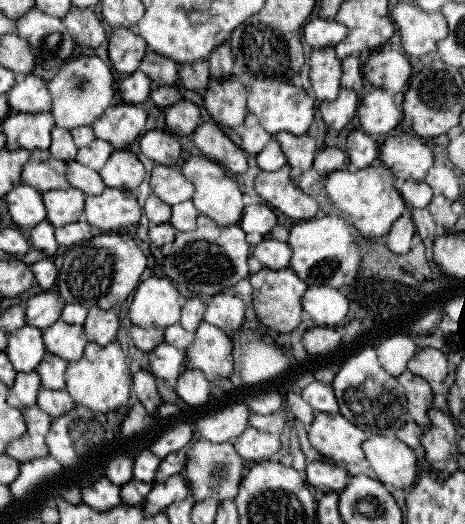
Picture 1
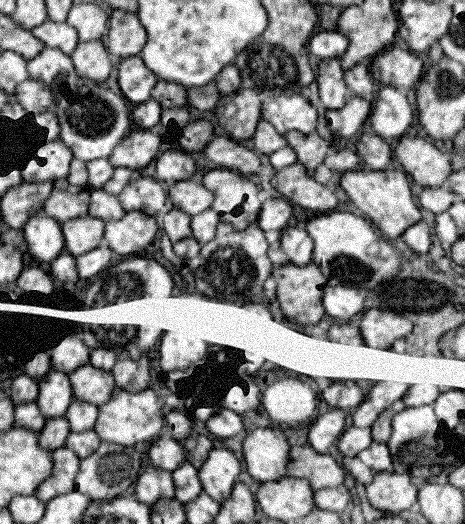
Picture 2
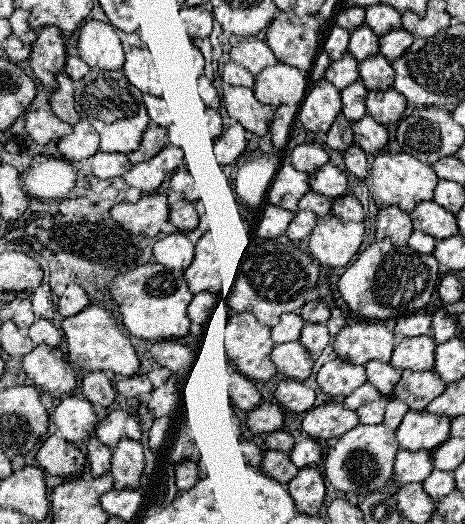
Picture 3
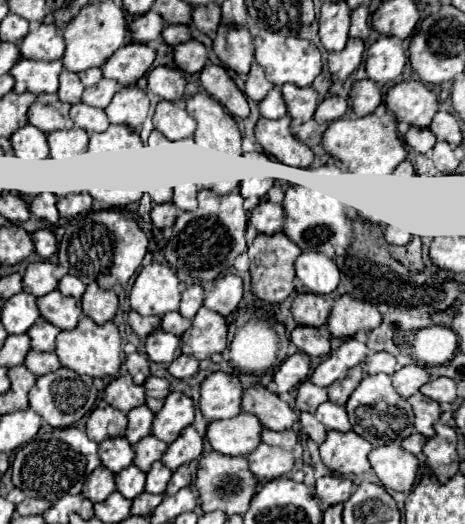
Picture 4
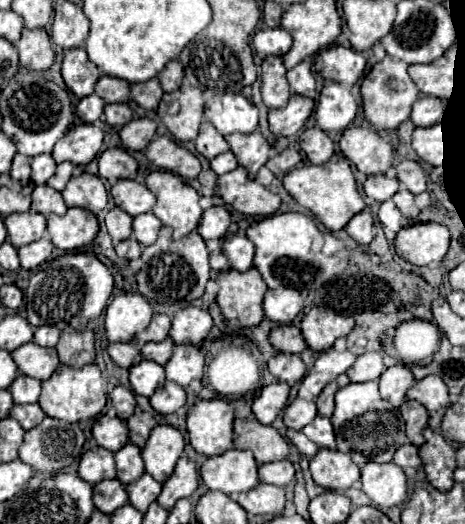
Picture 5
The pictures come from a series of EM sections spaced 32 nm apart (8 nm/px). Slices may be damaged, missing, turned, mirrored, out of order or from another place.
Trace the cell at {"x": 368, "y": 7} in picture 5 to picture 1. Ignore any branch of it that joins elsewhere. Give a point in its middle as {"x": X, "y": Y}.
{"x": 420, "y": 31}

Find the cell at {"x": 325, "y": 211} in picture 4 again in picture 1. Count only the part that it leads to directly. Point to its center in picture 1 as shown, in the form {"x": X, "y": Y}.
{"x": 324, "y": 254}

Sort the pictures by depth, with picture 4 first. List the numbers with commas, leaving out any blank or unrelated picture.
4, 1, 3, 2, 5

